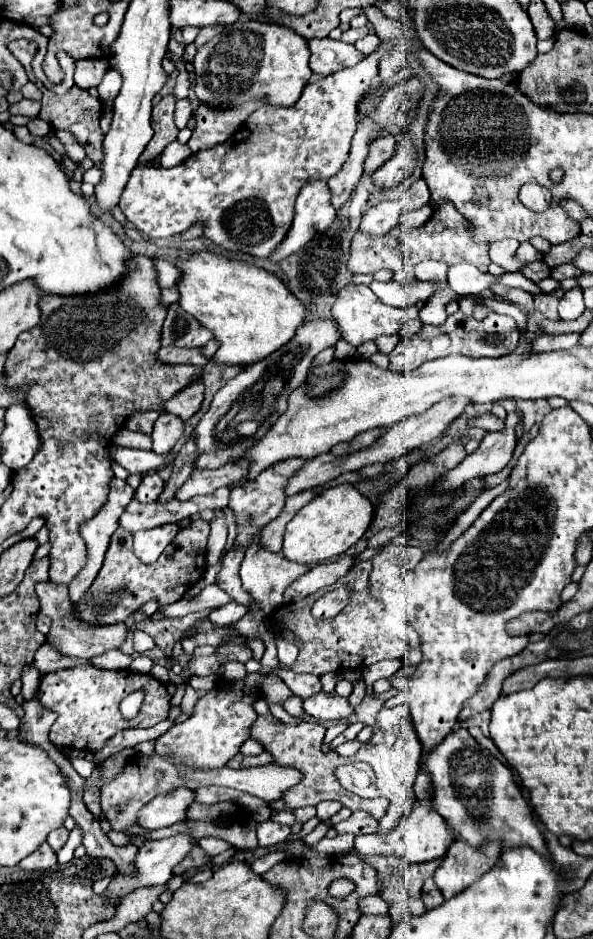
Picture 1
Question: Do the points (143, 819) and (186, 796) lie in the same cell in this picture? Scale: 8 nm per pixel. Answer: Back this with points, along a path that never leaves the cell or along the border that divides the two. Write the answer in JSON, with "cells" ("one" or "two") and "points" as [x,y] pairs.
{"cells":"one","points":[[167,815]]}

